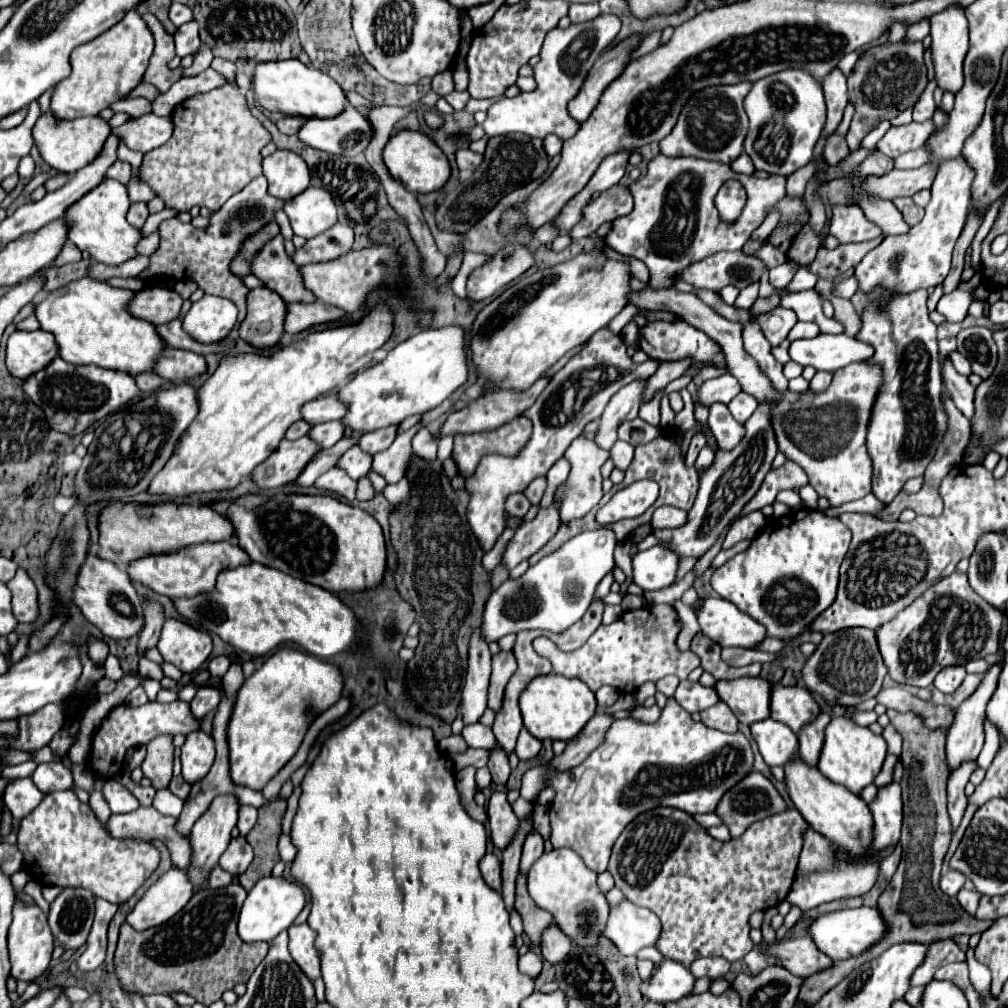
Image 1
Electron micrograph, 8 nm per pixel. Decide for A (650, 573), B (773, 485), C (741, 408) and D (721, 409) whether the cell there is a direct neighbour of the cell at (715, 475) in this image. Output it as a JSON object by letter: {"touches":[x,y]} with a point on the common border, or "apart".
{"A":{"touches":[670,549]},"B":{"touches":[749,500]},"C":{"touches":[751,414]},"D":{"touches":[737,444]}}

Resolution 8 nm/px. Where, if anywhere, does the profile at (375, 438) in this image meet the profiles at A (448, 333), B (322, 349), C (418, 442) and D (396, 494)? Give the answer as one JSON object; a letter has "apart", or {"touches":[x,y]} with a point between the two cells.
{"A":{"touches":[380,429]},"B":"apart","C":"apart","D":"apart"}

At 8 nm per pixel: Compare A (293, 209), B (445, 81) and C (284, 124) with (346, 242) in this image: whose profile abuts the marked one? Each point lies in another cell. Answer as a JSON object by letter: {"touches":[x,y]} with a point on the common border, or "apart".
{"A":{"touches":[321,232]},"B":"apart","C":"apart"}

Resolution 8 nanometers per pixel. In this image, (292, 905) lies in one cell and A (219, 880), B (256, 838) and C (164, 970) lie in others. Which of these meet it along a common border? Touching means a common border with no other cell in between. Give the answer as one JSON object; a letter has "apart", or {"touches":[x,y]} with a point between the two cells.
{"A":"apart","B":{"touches":[257,881]},"C":{"touches":[237,922]}}

